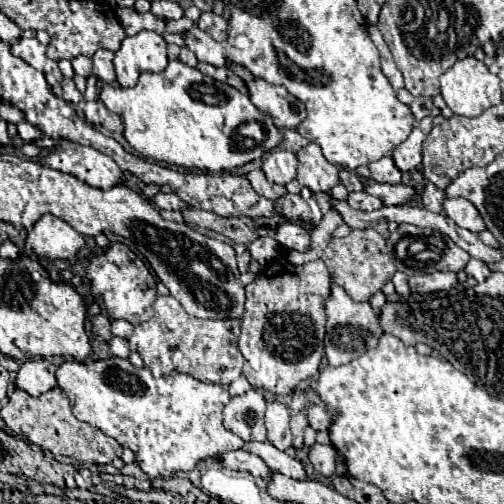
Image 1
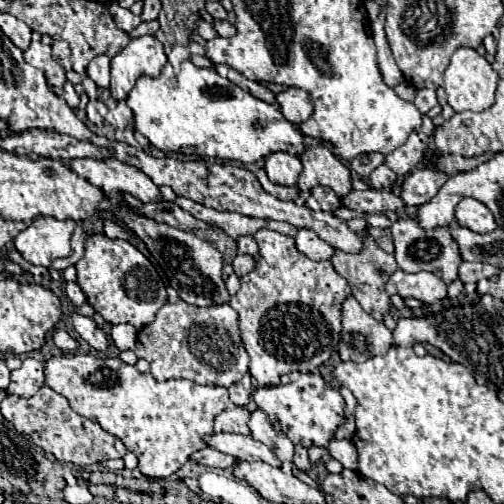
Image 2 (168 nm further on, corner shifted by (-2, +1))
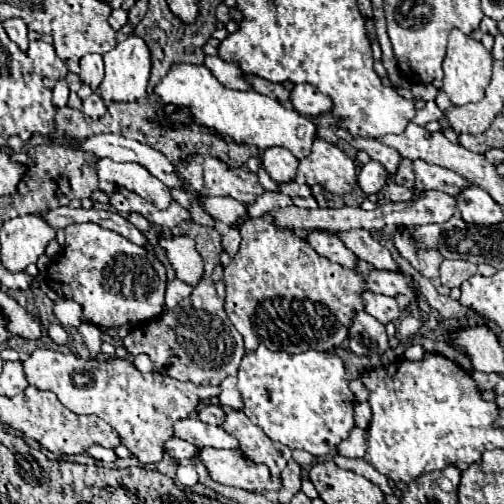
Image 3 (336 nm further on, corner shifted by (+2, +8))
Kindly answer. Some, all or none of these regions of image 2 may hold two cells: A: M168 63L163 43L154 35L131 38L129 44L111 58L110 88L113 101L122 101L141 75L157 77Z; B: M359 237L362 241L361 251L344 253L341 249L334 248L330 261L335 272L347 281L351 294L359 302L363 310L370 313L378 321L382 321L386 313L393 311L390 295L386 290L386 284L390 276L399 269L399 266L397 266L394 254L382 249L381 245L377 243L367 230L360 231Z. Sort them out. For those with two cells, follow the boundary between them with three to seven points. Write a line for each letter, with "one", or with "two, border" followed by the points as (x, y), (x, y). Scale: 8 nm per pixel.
A: one
B: one

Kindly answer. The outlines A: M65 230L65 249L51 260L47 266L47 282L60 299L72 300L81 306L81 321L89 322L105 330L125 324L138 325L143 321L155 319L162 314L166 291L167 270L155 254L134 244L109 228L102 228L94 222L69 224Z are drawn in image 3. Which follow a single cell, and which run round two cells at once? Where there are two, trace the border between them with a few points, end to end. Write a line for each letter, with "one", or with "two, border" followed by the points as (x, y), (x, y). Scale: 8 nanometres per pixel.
A: one

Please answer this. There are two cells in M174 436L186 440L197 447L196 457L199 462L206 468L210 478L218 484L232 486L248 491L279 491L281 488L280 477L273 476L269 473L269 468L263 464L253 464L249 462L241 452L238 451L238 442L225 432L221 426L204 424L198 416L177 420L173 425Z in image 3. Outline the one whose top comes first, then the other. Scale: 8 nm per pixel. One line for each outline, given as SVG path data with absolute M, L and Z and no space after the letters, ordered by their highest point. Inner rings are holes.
M198 416L177 420L173 425L174 436L195 445L197 449L211 447L217 449L238 449L238 442L221 426L204 424Z
M199 448L196 457L210 478L218 484L248 491L279 491L280 477L269 473L263 464L249 462L238 449Z

